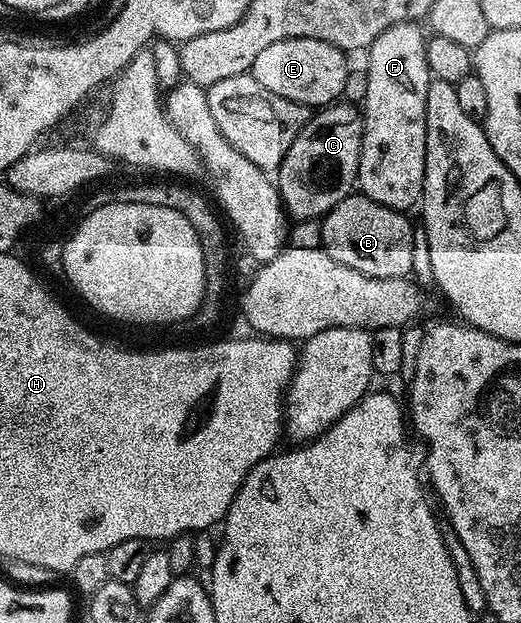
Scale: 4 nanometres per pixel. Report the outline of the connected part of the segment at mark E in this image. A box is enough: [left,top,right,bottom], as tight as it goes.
[249,38,349,110]

